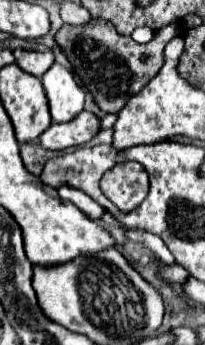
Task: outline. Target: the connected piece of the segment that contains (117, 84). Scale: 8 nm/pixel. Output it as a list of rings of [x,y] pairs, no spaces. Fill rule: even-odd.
[[[91,20],[87,26],[65,24],[57,32],[57,42],[73,64],[73,70],[81,78],[83,86],[93,94],[99,108],[103,112],[119,112],[127,104],[127,100],[135,96],[143,86],[147,86],[147,82],[159,72],[159,68],[163,66],[165,44],[179,34],[179,24],[167,24],[155,34],[151,42],[137,44],[133,38],[117,34],[111,22]],[[141,56],[149,56],[149,60],[141,62]]]

